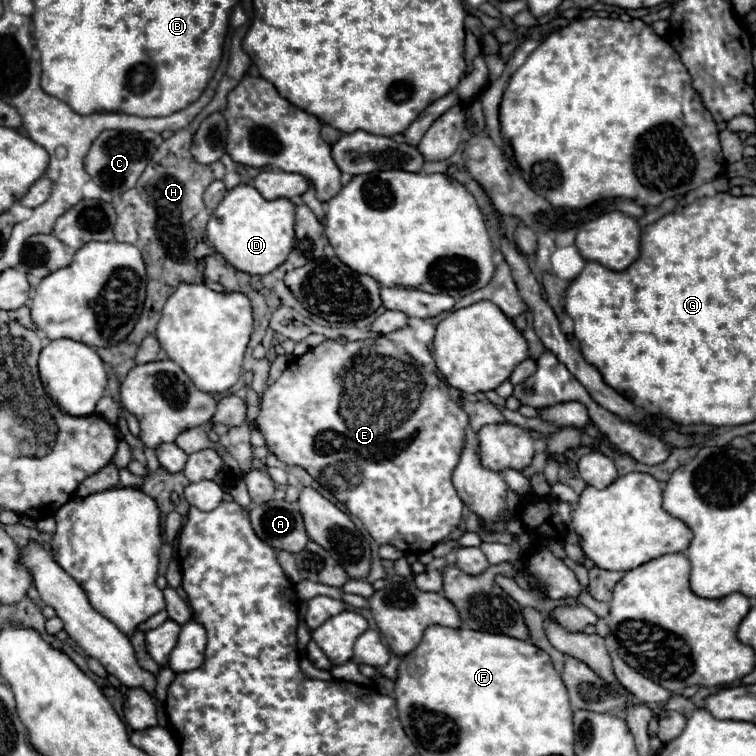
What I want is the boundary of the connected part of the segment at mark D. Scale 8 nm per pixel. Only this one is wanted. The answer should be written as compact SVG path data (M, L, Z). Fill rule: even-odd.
M240 184L226 192L224 200L214 210L206 236L214 250L240 272L268 274L286 262L294 246L294 204L286 198L264 200L254 186Z

